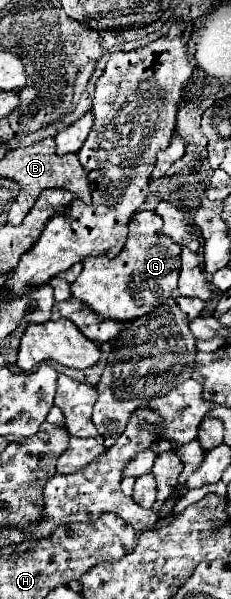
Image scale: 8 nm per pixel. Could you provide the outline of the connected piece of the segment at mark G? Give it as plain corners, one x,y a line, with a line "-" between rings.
154,211
134,213
128,225
128,241
114,257
88,257
78,279
72,283
72,295
92,307
100,317
134,321
162,305
178,287
180,245
160,233
162,219

